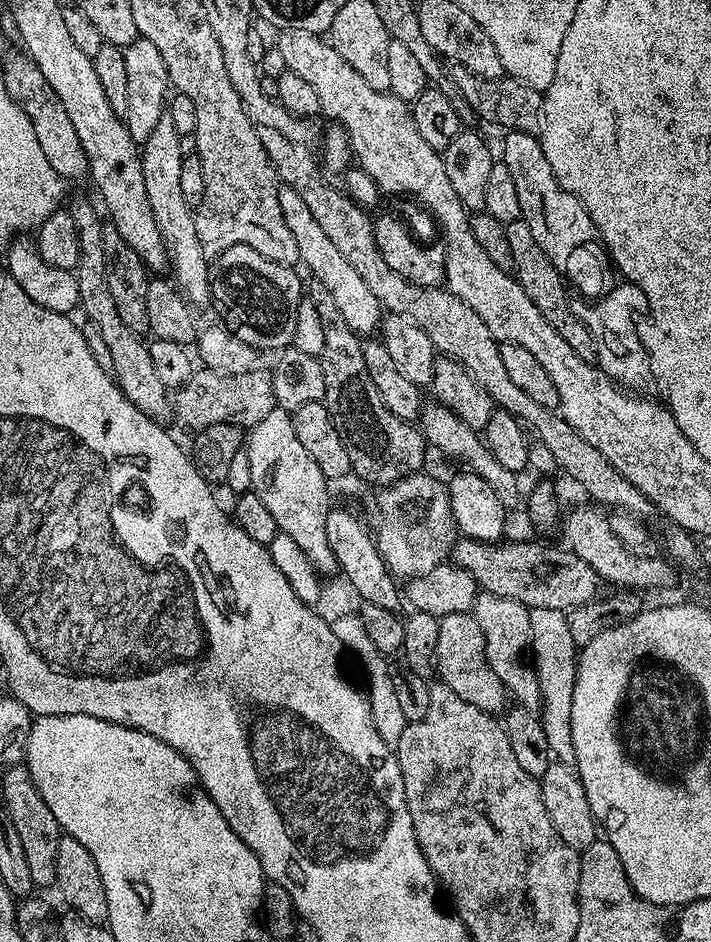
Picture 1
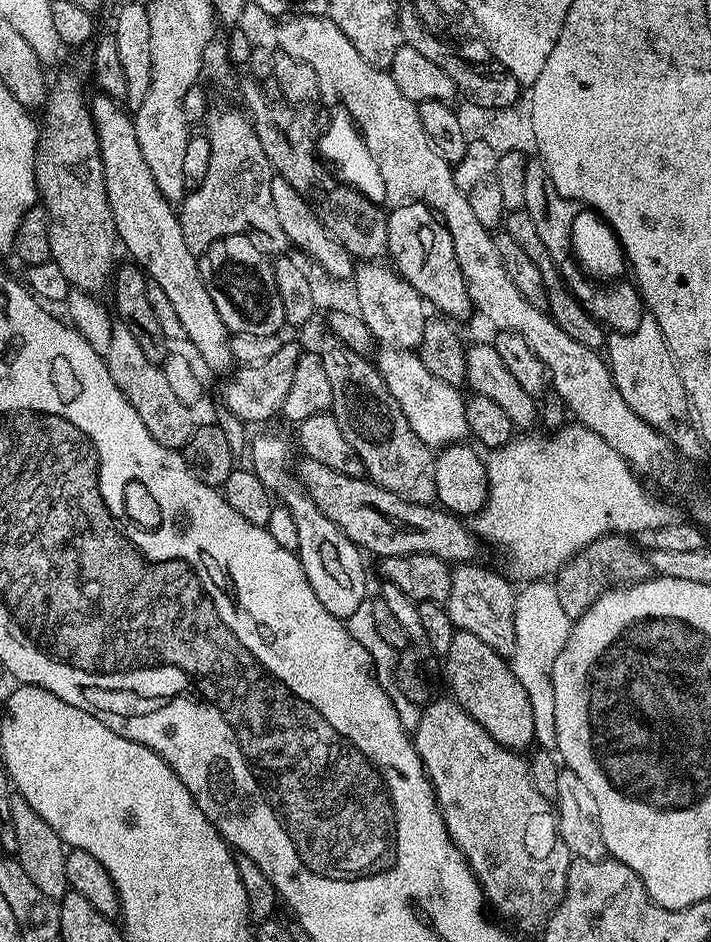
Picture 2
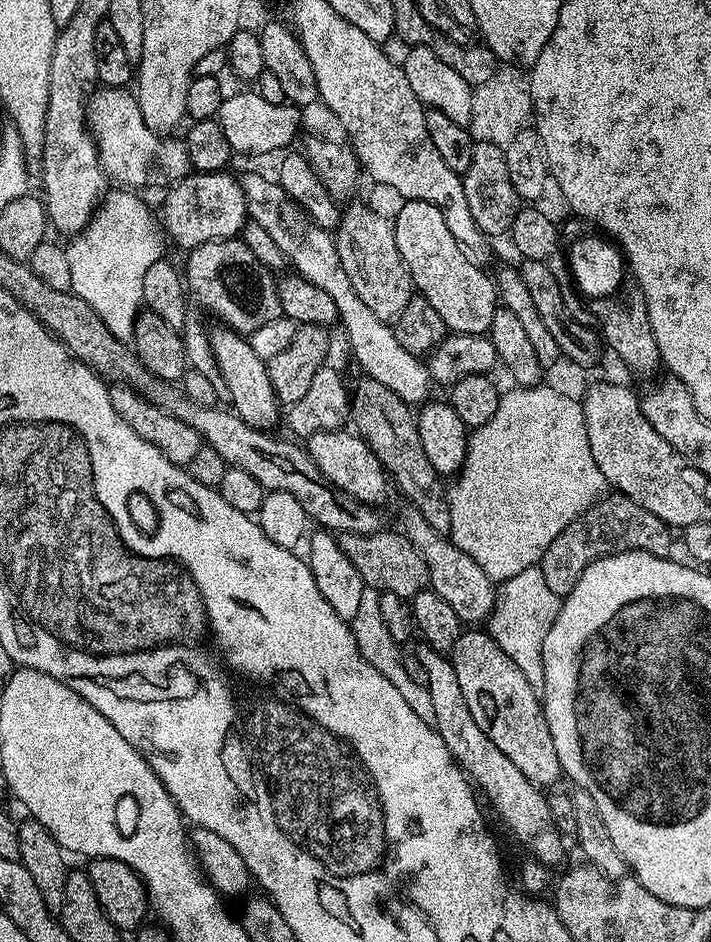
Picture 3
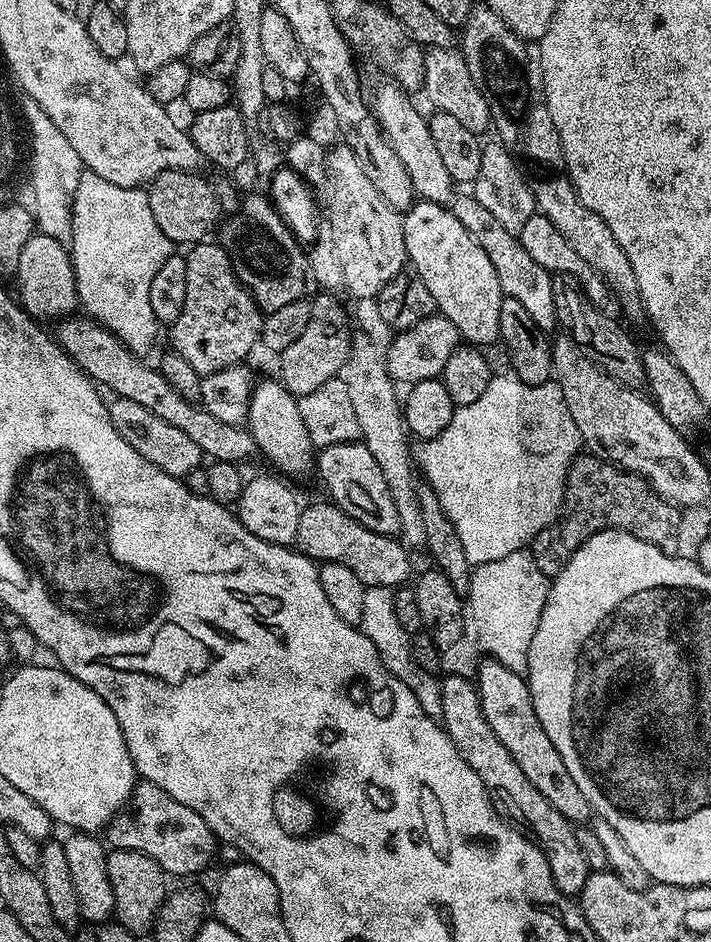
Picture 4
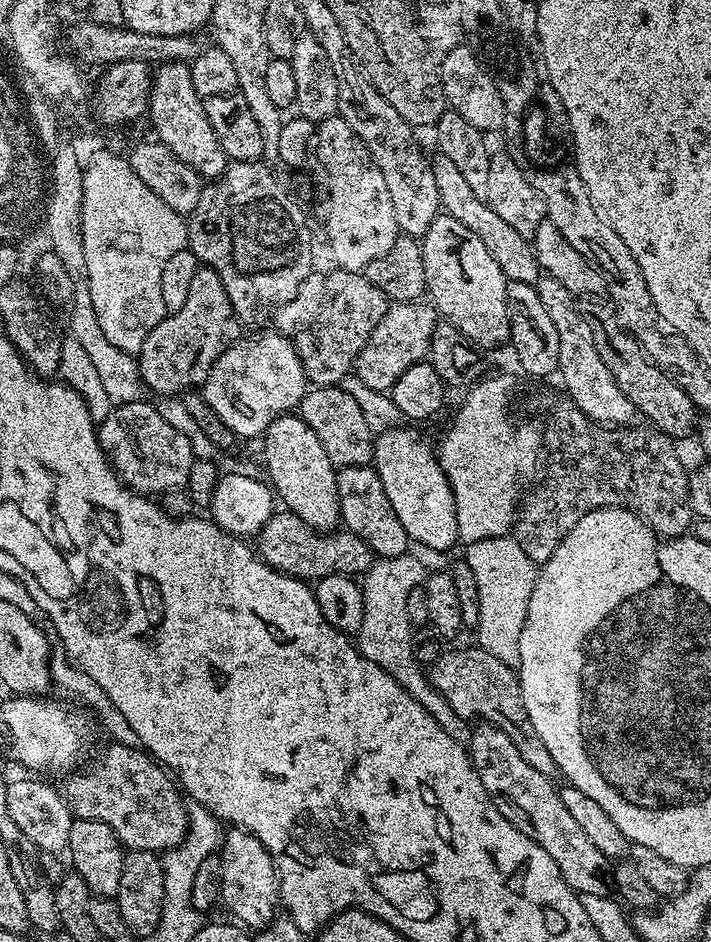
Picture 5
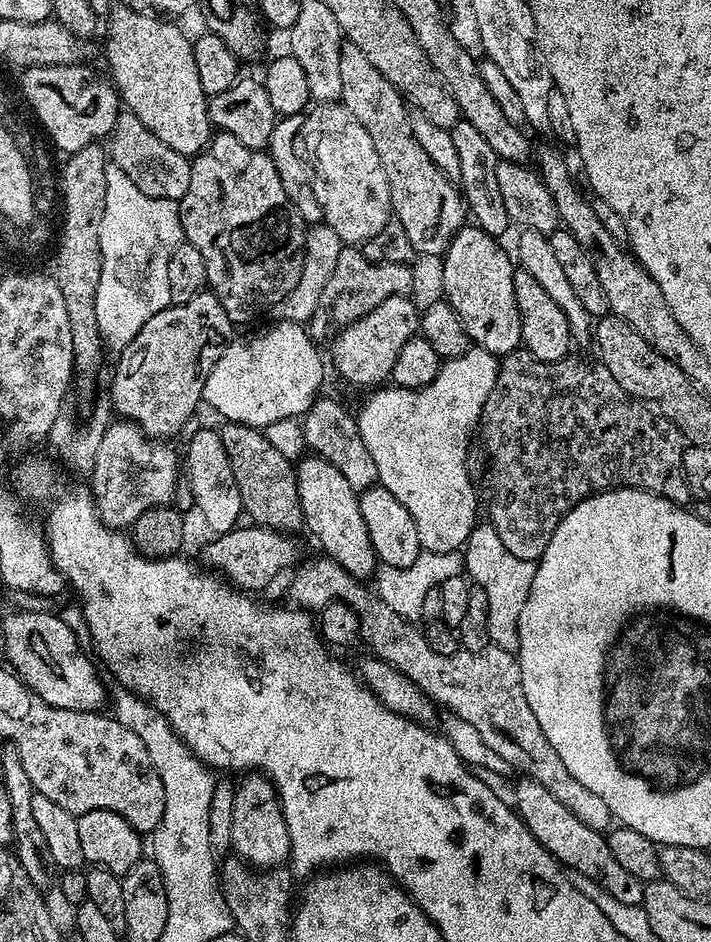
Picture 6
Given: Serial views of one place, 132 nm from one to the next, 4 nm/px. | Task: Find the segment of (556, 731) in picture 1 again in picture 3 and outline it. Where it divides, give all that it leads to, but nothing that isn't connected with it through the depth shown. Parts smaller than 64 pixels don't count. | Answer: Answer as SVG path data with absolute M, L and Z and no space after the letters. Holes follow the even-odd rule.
M533 566L522 570L522 574L514 574L514 578L499 581L496 588L496 601L492 607L492 615L486 621L486 631L493 636L496 645L522 670L526 682L538 694L544 690L544 671L542 670L542 642L546 642L546 634L550 634L550 626L554 626L554 618L560 613L561 597L550 590L546 578L542 578L542 570Z

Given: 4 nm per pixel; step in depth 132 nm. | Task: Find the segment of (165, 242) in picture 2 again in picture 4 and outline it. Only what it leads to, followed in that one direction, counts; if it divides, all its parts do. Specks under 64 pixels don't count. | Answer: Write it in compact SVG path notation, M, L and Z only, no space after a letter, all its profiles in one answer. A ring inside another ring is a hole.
M279 379L255 381L249 399L246 427L256 443L259 455L264 455L277 468L275 471L281 477L304 476L308 471L313 471L314 449L310 442L310 434L306 434L302 414L298 414L298 399Z

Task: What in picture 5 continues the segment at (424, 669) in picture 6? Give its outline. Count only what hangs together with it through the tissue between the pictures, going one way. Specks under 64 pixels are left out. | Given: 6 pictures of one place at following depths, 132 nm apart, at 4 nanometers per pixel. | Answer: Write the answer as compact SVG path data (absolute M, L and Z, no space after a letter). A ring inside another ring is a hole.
M471 647L460 648L457 652L445 651L444 656L431 665L433 688L442 694L442 698L446 698L446 702L450 702L454 714L469 722L477 720L498 726L498 730L502 730L502 734L506 734L510 742L518 746L522 758L526 758L534 770L549 778L555 777L558 769L554 758L550 758L550 750L542 746L542 738L538 738L538 730L534 730L534 722L530 722L530 714L526 714L526 702L522 702L517 669L506 666L506 662L494 658L494 654L485 648Z

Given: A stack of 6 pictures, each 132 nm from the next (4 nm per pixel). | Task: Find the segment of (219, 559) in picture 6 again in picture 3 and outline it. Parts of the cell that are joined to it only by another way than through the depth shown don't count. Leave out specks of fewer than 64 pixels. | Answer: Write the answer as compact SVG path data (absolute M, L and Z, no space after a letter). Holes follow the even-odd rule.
M381 530L374 534L343 533L338 540L338 548L345 561L361 576L367 587L377 592L398 594L398 598L411 601L413 596L425 591L429 587L428 571L422 554L416 549L403 531L387 532Z

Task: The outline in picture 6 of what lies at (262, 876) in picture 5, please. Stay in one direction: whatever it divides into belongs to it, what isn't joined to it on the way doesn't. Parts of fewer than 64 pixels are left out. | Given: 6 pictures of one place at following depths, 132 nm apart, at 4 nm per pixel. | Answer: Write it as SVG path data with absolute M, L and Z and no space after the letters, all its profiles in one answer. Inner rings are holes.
M248 774L244 778L244 781L239 781L234 794L234 823L230 834L232 852L256 870L283 865L289 859L292 847L280 800L276 797L276 787L264 774Z

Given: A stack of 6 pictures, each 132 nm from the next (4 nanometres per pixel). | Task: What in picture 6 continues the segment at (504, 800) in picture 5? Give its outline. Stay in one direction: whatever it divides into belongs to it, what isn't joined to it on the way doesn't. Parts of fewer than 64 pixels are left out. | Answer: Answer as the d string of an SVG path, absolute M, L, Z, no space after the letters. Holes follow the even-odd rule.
M520 778L515 781L516 802L514 811L520 817L521 822L534 834L537 842L544 847L551 856L556 859L556 863L565 869L586 874L586 878L596 880L610 894L610 898L618 898L618 902L626 902L626 906L641 905L643 902L642 881L634 878L630 870L625 868L615 860L614 854L610 854L608 838L604 832L590 830L590 826L585 826L583 822L578 822L546 786L527 778Z

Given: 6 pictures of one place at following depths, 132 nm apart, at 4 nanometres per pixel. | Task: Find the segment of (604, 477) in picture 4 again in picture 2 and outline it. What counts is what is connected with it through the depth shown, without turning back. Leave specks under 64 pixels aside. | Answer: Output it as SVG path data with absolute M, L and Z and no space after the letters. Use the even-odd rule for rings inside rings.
M607 534L599 536L598 539L590 542L581 550L575 552L562 567L555 573L554 583L558 590L558 602L562 602L562 610L570 617L578 617L592 605L603 592L608 591L613 586L623 586L631 584L637 580L646 580L653 575L652 565L647 555L643 556L634 545L631 544L629 537L624 534Z

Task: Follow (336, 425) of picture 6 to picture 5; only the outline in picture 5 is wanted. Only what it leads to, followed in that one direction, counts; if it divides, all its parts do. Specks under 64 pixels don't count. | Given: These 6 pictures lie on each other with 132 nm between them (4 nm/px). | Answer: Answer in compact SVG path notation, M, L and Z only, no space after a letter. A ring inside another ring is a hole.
M331 384L325 388L319 386L308 390L298 407L298 415L304 419L306 426L318 434L318 442L326 450L326 458L337 469L350 466L369 466L376 455L376 441L370 426L366 426L366 417L362 414L358 402L351 394L346 394L339 386Z

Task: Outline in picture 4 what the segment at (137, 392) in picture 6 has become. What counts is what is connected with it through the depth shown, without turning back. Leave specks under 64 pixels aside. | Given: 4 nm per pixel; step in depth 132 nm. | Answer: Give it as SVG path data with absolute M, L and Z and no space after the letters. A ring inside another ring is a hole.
M201 242L191 245L186 252L186 302L182 302L182 314L170 325L172 332L171 351L182 354L190 366L201 374L218 372L247 361L252 347L260 344L260 331L264 325L265 313L261 312L256 299L240 284L234 274L228 252L219 243Z

